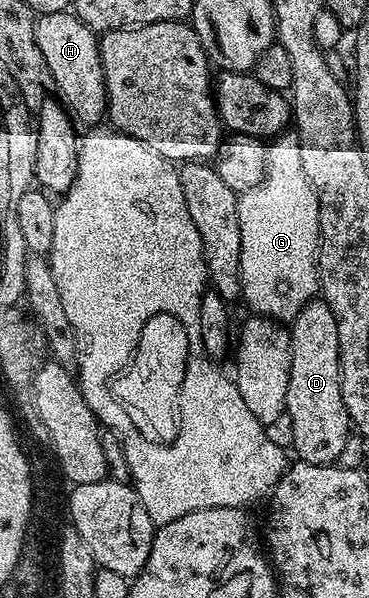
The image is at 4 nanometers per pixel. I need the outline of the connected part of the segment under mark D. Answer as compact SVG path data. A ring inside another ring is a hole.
M323 299L308 301L291 322L289 350L291 371L285 412L291 415L291 424L295 426L292 452L297 452L296 456L307 463L334 464L350 437L351 422L341 390L339 327L331 307Z

